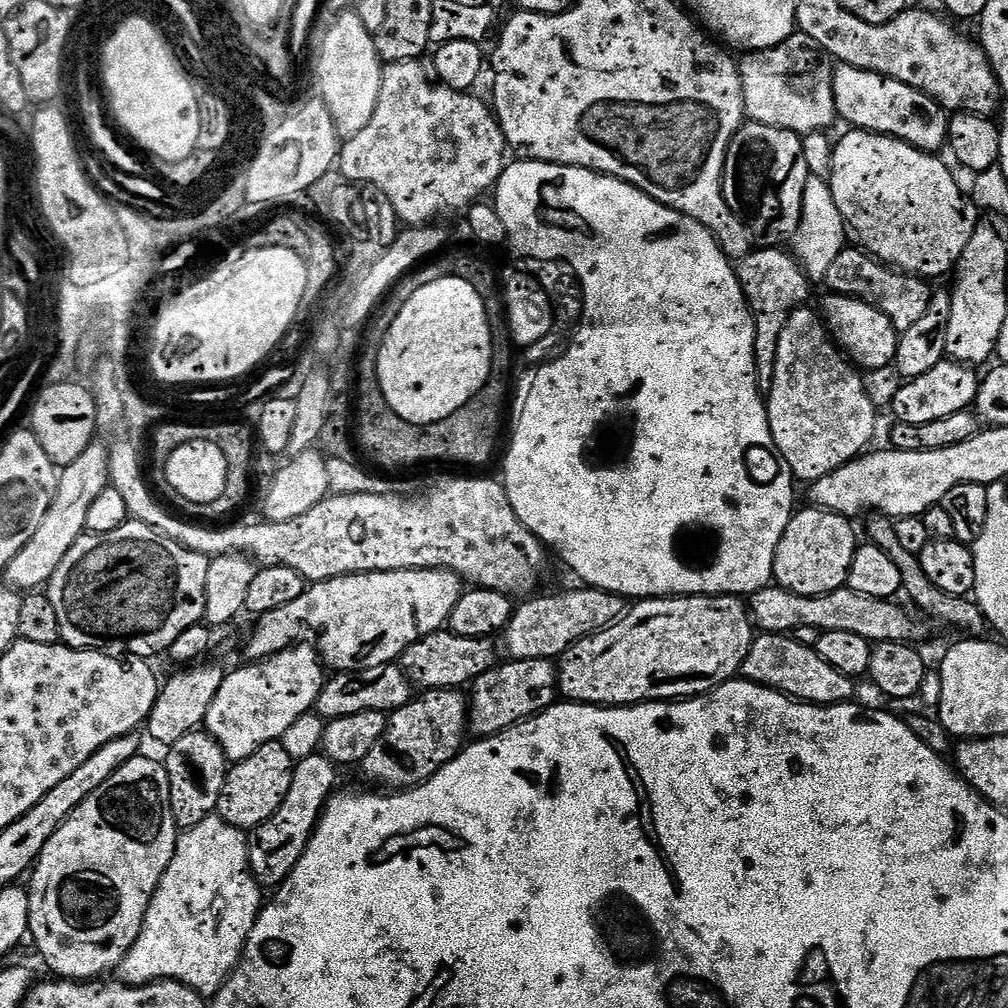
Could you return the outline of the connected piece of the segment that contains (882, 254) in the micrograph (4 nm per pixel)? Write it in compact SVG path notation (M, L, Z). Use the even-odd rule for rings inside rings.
M848 130L832 149L832 172L826 178L832 189L834 202L841 211L851 239L870 256L913 276L944 276L953 271L960 260L966 242L981 223L982 212L971 195L960 189L952 172L940 161L939 155L923 152L895 136L881 136L879 132Z

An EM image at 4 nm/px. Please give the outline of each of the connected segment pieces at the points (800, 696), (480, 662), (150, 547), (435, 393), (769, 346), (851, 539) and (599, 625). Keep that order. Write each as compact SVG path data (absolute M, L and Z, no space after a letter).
M760 634L753 639L752 649L742 669L745 680L761 684L763 688L772 688L783 692L792 699L810 704L847 704L856 692L853 677L842 674L822 659L815 648L799 644L788 634Z
M441 630L429 636L423 636L418 642L411 644L400 655L398 663L408 673L408 679L417 689L454 688L460 690L496 667L498 663L496 648L498 652L497 641L492 638L466 638L454 634L451 630Z
M129 519L118 530L101 536L80 536L70 546L70 554L62 558L62 566L54 570L46 588L46 595L54 602L58 623L62 625L61 641L70 648L107 650L125 657L153 658L159 652L167 653L182 630L190 630L190 626L205 619L209 563L209 557L182 546L174 538L166 538L166 534L140 520Z
M443 276L438 278L438 282L430 282L430 286L422 286L422 290L414 290L414 294L410 294L410 302L406 302L406 306L402 306L398 318L394 318L386 338L380 343L380 353L376 359L376 379L380 381L380 389L390 410L394 410L394 414L398 414L398 418L409 420L411 424L433 424L449 416L459 405L470 402L470 398L474 398L483 390L483 381L489 379L490 376L491 331L492 327L488 321L488 311L484 300L478 294L478 290L474 290L474 286L470 286L470 282L457 276Z
M757 247L739 261L736 268L736 277L748 299L748 309L754 318L754 350L756 351L756 379L759 380L761 389L772 387L774 378L774 362L778 354L778 338L782 338L782 326L786 326L786 318L794 309L807 305L808 286L810 279L802 269L799 260L791 251L783 247L774 248Z
M809 506L795 513L791 522L782 534L782 542L778 542L778 550L774 558L772 575L775 583L781 588L803 596L821 596L845 587L848 582L848 571L858 547L856 532L852 529L853 521L847 516L839 516L836 512L826 512L822 508Z
M579 586L573 592L556 592L553 596L533 595L515 605L507 628L502 633L502 648L513 660L551 660L564 655L565 650L582 638L601 632L623 618L625 597L601 588Z

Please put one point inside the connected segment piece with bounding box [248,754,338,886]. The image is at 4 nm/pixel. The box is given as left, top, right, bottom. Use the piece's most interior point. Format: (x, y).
(275, 847)

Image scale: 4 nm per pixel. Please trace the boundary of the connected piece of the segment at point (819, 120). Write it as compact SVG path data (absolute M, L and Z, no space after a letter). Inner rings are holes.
M797 31L786 42L761 52L747 53L739 61L740 81L742 82L742 98L744 114L751 123L762 126L774 126L782 130L790 130L797 134L824 132L832 123L837 123L838 113L834 102L834 82L832 73L834 61L823 48L802 31Z

